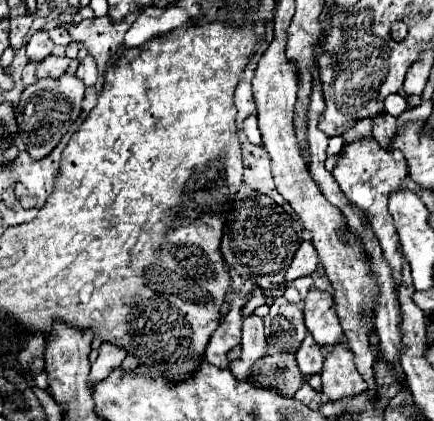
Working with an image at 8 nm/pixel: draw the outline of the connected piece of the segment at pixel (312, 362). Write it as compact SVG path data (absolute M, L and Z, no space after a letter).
M307 335L305 341L303 341L303 347L299 347L299 351L297 351L297 363L299 363L299 369L301 369L301 373L305 377L321 373L321 369L323 369L321 345L317 345L311 335Z

